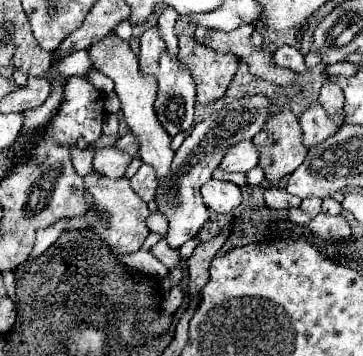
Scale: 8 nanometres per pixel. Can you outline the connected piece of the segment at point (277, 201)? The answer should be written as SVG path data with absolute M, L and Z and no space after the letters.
M268 188L264 192L264 200L270 208L296 208L300 206L300 198L288 194L286 190L280 190L280 188Z

